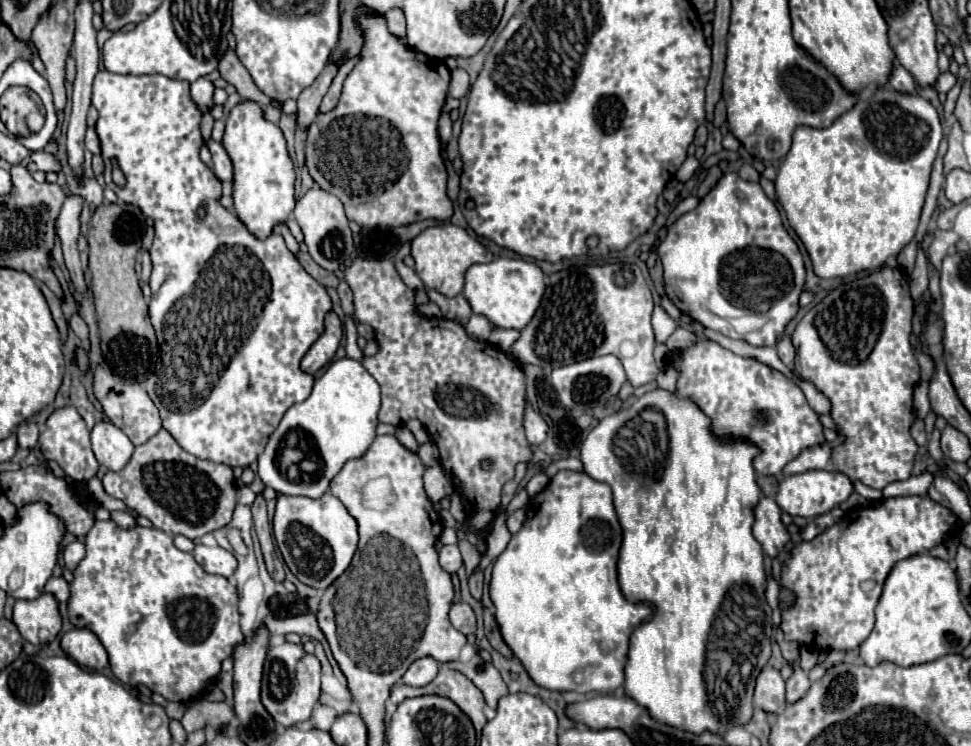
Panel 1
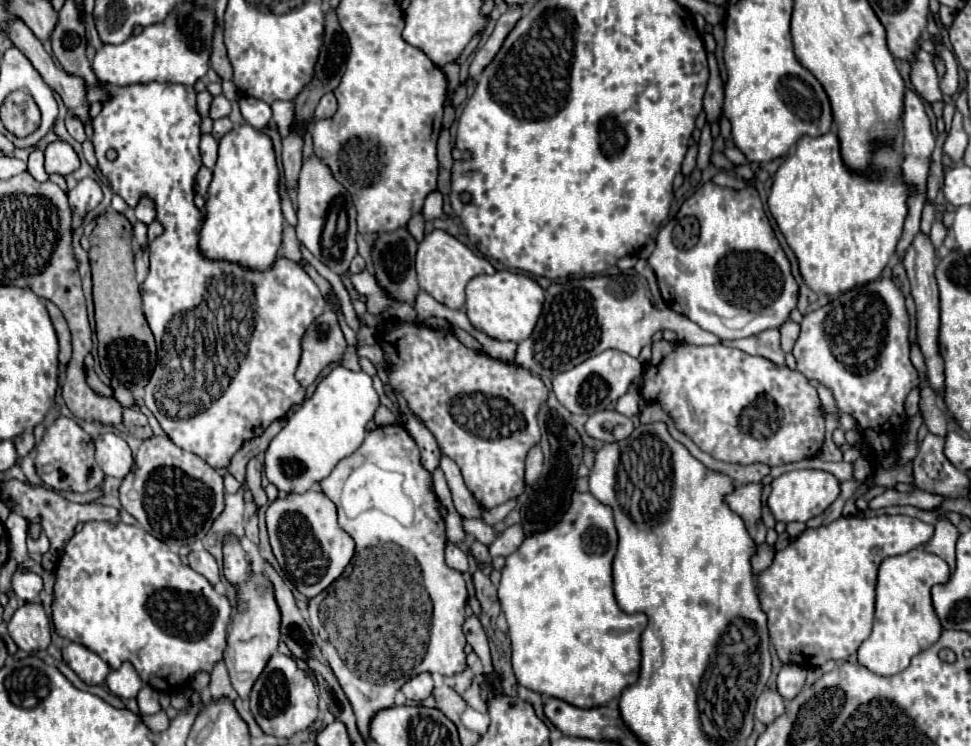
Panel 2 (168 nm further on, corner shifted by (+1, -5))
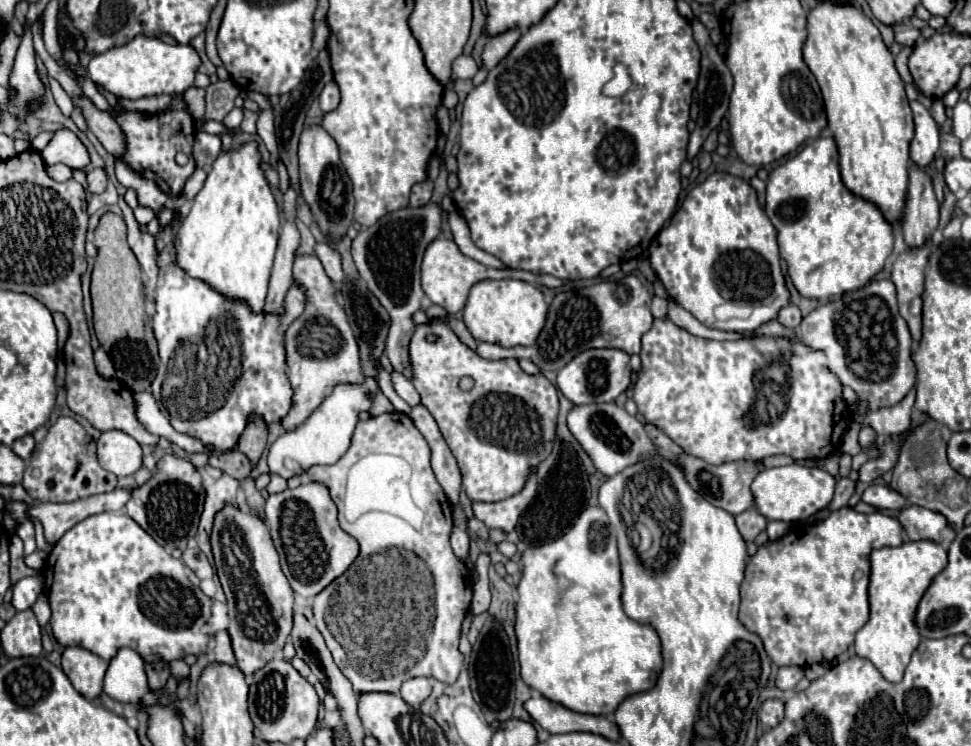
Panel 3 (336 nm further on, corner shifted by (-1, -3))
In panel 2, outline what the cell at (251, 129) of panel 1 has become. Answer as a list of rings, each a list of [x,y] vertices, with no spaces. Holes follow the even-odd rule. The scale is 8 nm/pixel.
[[[248,123],[234,127],[220,139],[218,163],[206,201],[206,221],[200,231],[202,253],[210,259],[226,259],[264,271],[282,245],[282,203],[278,193],[280,169],[272,139]]]

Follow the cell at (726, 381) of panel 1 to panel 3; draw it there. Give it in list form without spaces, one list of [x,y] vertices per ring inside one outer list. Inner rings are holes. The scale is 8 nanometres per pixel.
[[[668,317],[664,319],[654,319],[654,325],[648,333],[642,337],[642,351],[639,353],[642,359],[642,369],[637,373],[636,385],[634,385],[634,403],[638,405],[638,413],[646,419],[646,423],[652,423],[656,429],[664,431],[676,445],[680,445],[688,455],[694,455],[698,459],[708,461],[710,465],[722,465],[728,461],[760,461],[772,455],[790,455],[796,461],[802,459],[824,459],[832,455],[840,447],[842,431],[836,431],[836,425],[842,421],[846,409],[844,409],[844,399],[842,399],[842,383],[838,377],[828,369],[824,361],[822,351],[814,351],[802,341],[790,341],[786,337],[774,337],[774,335],[758,335],[750,339],[738,339],[738,341],[710,341],[702,337],[690,335],[686,329],[674,325]]]

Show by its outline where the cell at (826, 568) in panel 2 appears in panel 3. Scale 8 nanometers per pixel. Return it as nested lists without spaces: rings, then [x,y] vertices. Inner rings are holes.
[[[842,507],[832,511],[824,521],[796,527],[780,539],[766,541],[746,563],[746,577],[740,585],[740,623],[762,639],[766,655],[778,667],[810,667],[814,663],[830,663],[854,643],[856,631],[868,621],[870,551],[896,547],[902,543],[902,535],[904,531],[896,517],[882,513],[866,515],[850,507]]]

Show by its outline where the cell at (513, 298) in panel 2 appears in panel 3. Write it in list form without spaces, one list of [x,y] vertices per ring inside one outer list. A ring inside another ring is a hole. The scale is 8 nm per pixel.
[[[500,279],[500,281],[480,281],[470,289],[466,307],[464,307],[464,323],[476,341],[498,343],[502,347],[516,345],[534,345],[544,323],[546,323],[548,305],[544,301],[542,291],[536,285],[516,279]]]

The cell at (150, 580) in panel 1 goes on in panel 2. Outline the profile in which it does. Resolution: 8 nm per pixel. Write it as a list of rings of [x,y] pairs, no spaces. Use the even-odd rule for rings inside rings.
[[[88,521],[70,539],[54,571],[56,599],[52,603],[52,621],[60,637],[82,643],[98,653],[110,669],[132,663],[144,685],[162,693],[180,691],[196,673],[210,673],[226,649],[226,629],[232,617],[228,597],[216,593],[210,581],[188,565],[166,543],[152,537],[142,527],[110,525],[106,521]]]

